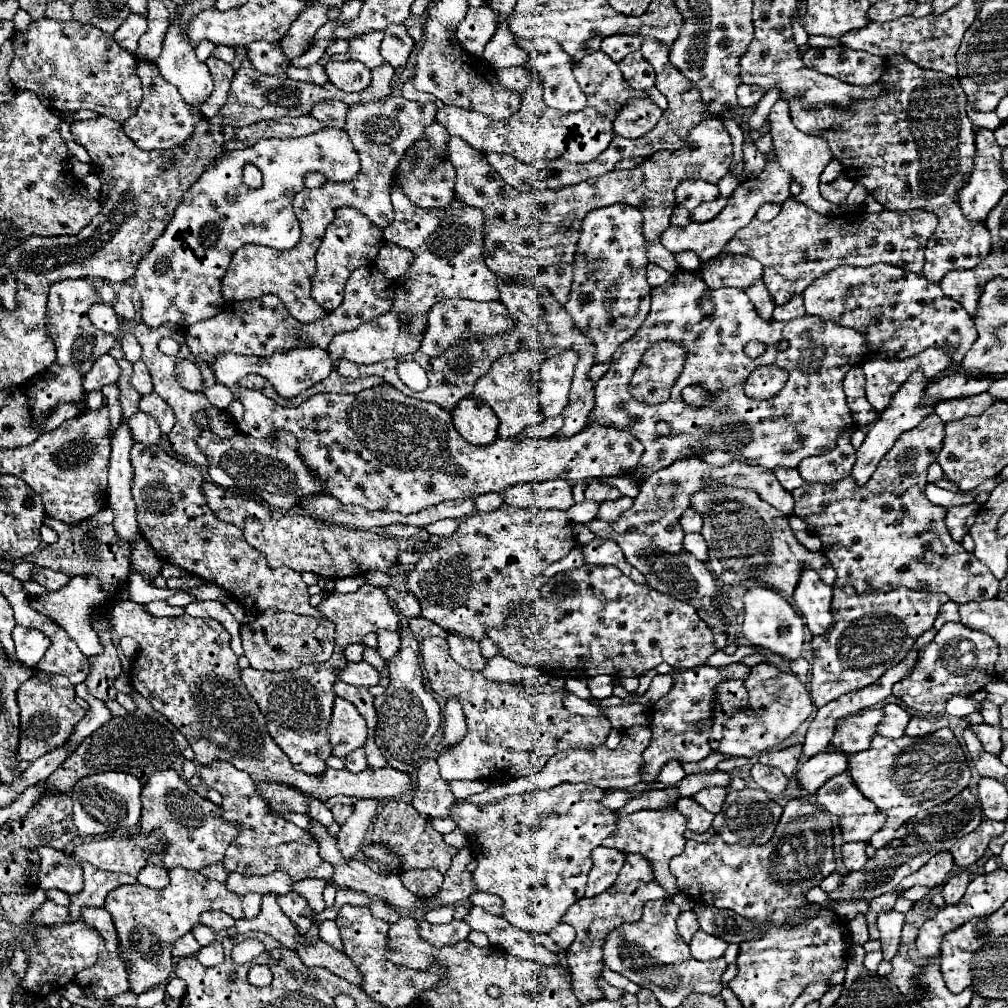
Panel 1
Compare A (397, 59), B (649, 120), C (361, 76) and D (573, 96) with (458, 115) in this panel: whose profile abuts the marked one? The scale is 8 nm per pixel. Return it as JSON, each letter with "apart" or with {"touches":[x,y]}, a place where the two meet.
{"A":"apart","B":{"touches":[621,110]},"C":"apart","D":{"touches":[579,87]}}

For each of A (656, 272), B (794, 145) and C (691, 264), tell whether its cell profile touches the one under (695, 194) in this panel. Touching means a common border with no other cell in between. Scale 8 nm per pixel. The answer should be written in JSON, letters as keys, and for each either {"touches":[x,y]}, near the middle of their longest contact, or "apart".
{"A":"apart","B":"apart","C":"apart"}

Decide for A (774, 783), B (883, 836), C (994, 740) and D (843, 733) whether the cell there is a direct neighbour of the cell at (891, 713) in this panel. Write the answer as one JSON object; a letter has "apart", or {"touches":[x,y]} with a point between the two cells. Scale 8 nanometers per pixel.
{"A":"apart","B":{"touches":[890,738]},"C":"apart","D":{"touches":[881,720]}}

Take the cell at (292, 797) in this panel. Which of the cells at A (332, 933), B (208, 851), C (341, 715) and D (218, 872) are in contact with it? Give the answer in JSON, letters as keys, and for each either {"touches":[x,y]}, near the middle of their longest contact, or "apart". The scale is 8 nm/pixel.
{"A":"apart","B":"apart","C":"apart","D":"apart"}

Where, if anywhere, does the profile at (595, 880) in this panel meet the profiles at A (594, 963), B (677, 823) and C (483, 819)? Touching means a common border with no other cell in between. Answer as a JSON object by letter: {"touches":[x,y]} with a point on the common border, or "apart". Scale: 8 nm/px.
{"A":{"touches":[611,884]},"B":{"touches":[614,848]},"C":{"touches":[590,868]}}

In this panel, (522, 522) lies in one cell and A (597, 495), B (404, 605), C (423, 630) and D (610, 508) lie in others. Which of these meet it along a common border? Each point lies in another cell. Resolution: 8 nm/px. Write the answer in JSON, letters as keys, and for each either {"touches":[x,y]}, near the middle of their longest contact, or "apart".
{"A":"apart","B":{"touches":[418,601]},"C":{"touches":[436,622]},"D":"apart"}

